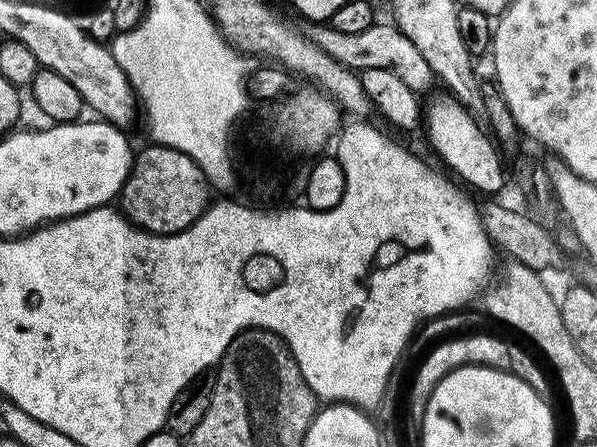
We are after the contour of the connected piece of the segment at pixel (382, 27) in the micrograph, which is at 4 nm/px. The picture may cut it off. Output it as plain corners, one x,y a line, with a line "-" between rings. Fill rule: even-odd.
315,22
306,27
305,33
321,50
345,68
351,68
356,72
367,69
391,69
404,85
418,94
423,94
430,82
433,82
434,74
427,60
419,54
411,40
392,23
377,22
362,34
344,34
343,31
332,28
332,25

